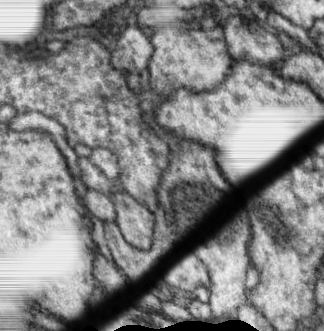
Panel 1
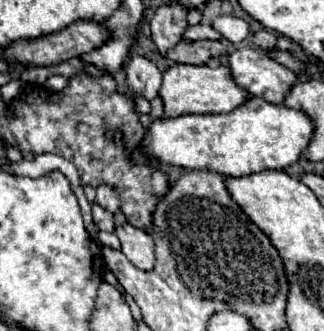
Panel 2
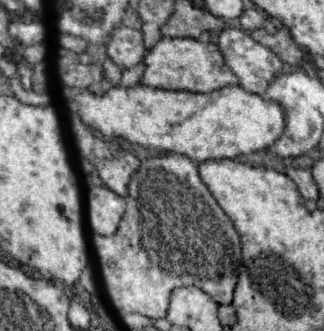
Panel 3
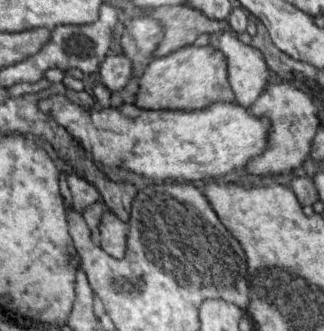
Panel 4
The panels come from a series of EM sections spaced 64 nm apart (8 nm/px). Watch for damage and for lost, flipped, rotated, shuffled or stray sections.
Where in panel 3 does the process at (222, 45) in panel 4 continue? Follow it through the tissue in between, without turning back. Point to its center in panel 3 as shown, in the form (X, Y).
(257, 65)

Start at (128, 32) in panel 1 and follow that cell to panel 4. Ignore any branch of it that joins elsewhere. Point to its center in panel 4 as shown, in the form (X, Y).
(115, 71)

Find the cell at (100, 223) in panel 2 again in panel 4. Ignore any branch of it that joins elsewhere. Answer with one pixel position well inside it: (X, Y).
(92, 217)

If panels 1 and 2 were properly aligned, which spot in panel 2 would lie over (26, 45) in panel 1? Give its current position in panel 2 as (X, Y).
(28, 79)

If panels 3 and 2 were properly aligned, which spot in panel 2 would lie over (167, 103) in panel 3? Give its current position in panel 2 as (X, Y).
(196, 125)

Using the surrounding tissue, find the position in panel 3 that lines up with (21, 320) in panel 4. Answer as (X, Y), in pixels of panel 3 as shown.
(36, 274)

